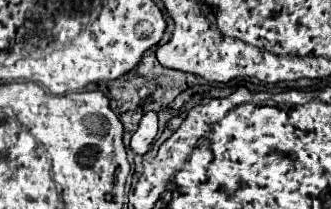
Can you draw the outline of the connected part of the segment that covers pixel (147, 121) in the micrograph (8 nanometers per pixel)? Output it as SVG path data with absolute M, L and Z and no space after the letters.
M148 112L142 116L140 120L140 126L138 130L132 134L132 140L130 140L130 150L138 156L146 154L150 150L150 144L154 142L156 138L156 132L158 132L158 116L156 112Z

